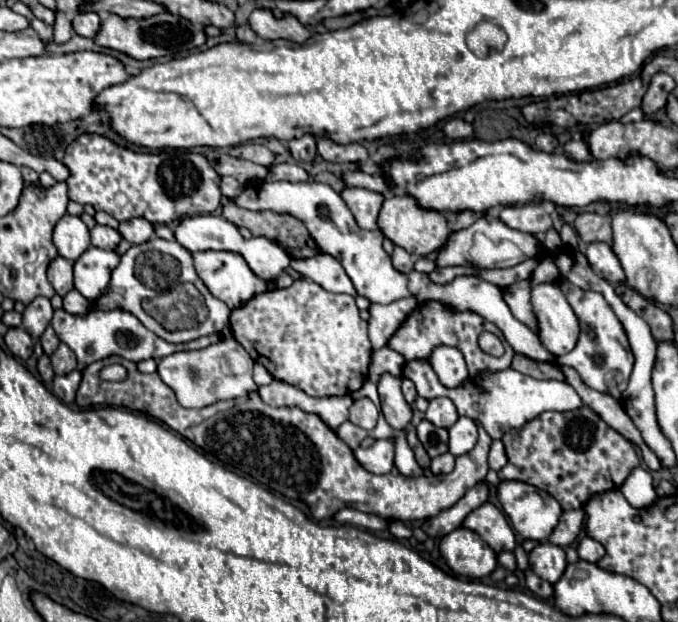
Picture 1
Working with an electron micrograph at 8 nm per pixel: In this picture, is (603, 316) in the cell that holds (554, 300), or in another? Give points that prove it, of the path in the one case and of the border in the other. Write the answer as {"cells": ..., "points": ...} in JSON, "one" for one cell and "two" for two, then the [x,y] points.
{"cells":"two","points":[[556,283],[561,288],[563,295],[569,300],[569,305],[573,307],[575,315],[579,318],[580,335],[574,348]]}

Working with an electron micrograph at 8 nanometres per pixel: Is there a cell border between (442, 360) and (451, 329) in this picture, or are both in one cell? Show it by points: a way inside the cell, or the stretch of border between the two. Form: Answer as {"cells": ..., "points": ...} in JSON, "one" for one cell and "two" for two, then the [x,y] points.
{"cells":"two","points":[[430,362],[430,360],[432,359],[433,351],[437,350],[437,347],[454,347],[455,349],[458,349],[465,358],[469,370],[470,380]]}

